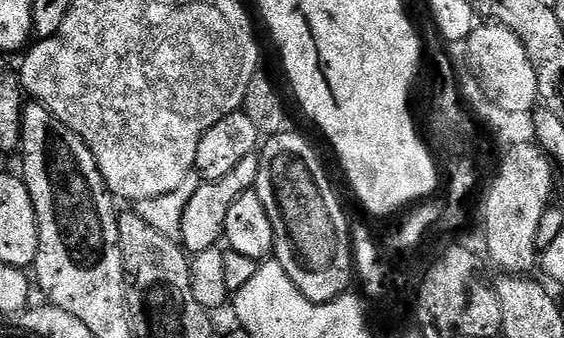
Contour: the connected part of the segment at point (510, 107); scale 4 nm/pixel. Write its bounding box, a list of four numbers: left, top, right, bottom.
[467,23,539,113]

